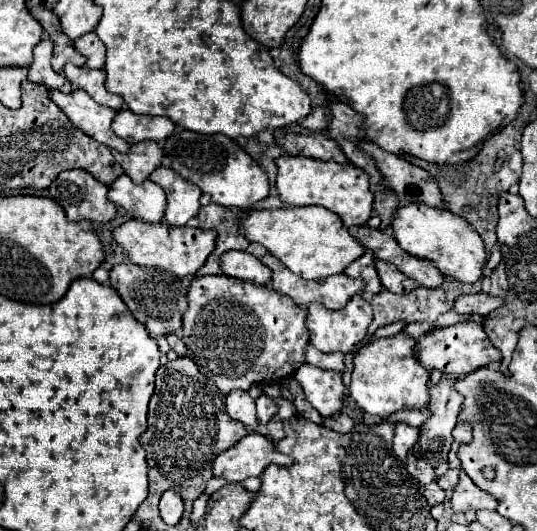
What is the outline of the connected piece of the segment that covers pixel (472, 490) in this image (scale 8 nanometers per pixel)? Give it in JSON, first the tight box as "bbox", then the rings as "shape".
{"bbox":[451,473,497,513],"shape":[[[467,473],[459,475],[459,481],[453,489],[453,497],[451,497],[451,505],[455,509],[455,513],[465,513],[467,507],[479,511],[479,509],[497,509],[497,501],[487,495],[485,491],[481,491],[469,477]]]}

